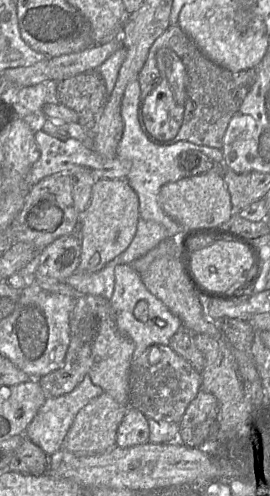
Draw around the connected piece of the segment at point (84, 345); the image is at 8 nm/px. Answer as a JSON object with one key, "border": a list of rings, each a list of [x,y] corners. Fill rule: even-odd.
{"border":[[[91,294],[78,295],[76,297],[70,314],[71,339],[63,365],[58,370],[39,379],[31,379],[37,380],[46,399],[71,392],[83,380],[84,376],[88,374],[92,366],[92,344],[98,331],[99,322],[102,318],[110,317],[114,318],[114,310],[109,299]]]}

